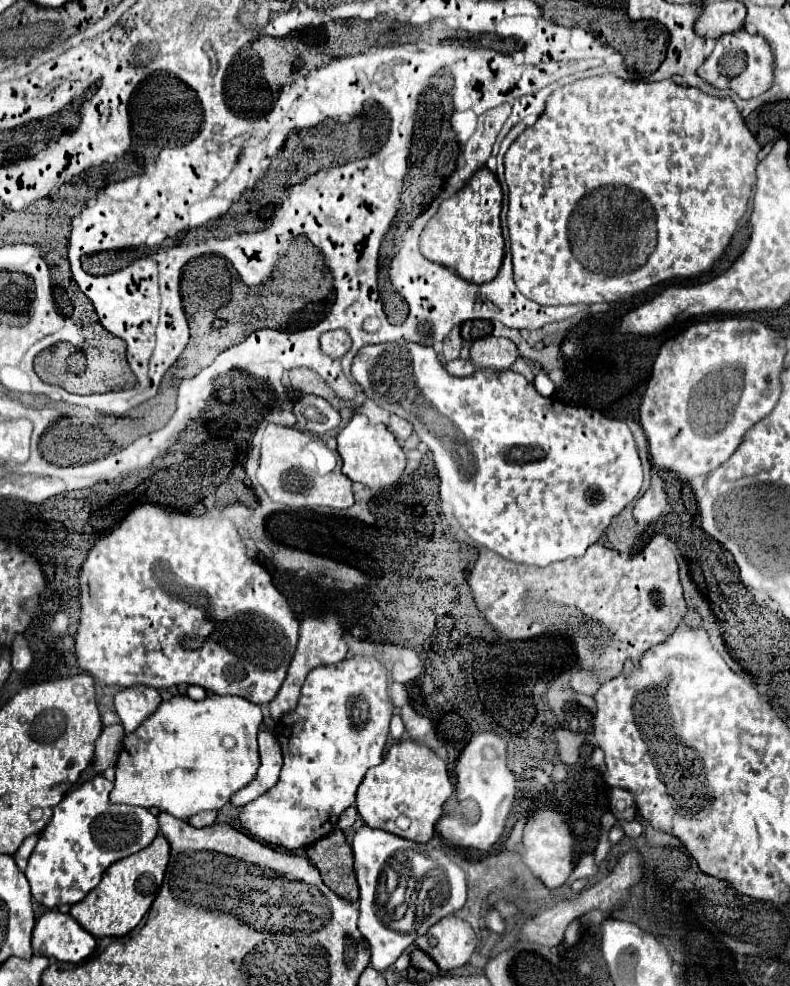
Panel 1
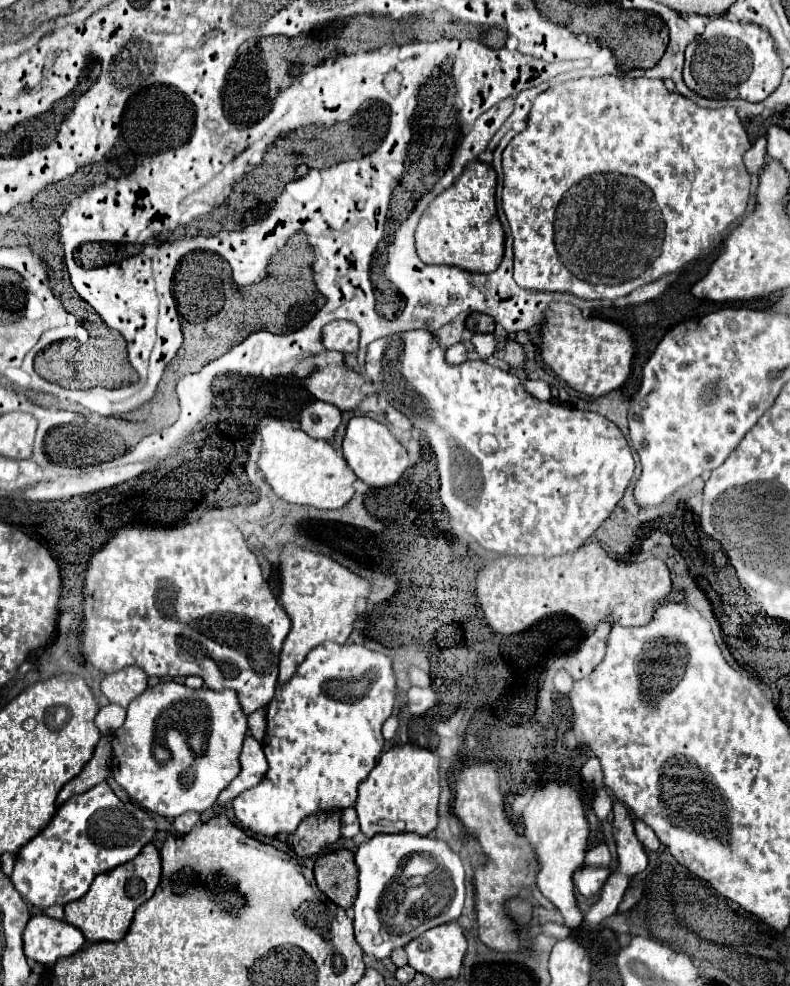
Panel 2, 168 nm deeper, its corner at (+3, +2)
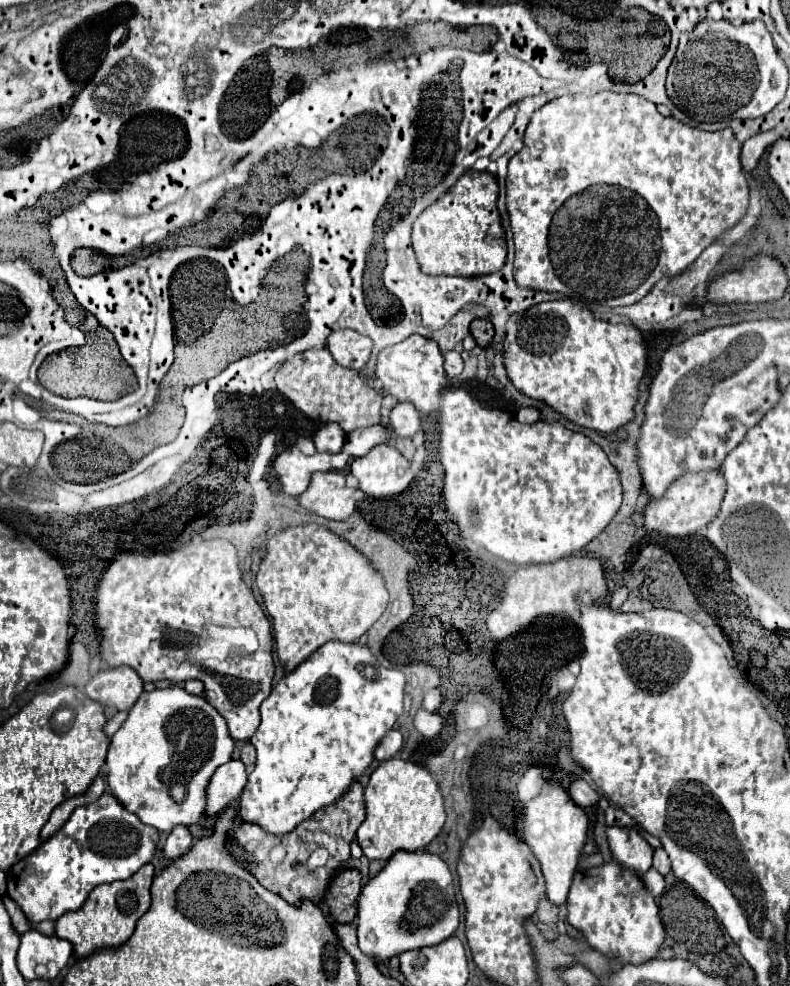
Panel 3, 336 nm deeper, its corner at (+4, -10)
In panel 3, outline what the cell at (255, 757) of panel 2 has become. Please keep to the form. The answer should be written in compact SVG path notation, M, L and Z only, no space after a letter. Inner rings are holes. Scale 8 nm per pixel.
M239 759L221 765L213 773L213 779L209 781L209 787L205 791L207 797L205 815L215 817L223 809L235 805L245 783L247 783L247 773L245 773L245 765Z

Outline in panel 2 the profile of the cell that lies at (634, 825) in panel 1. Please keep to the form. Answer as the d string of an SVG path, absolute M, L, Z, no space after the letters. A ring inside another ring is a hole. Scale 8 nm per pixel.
M636 819L636 827L634 827L634 831L636 831L636 837L642 841L644 849L648 849L648 851L656 851L656 849L660 847L660 841L656 841L656 839L658 839L656 833L654 833L646 823L642 823L640 819Z

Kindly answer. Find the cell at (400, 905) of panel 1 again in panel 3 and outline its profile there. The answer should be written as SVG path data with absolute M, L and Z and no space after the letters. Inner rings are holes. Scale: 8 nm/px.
M425 851L395 853L385 869L363 887L359 895L357 923L361 951L379 961L387 961L409 949L439 945L451 937L459 925L459 907L447 863L439 855Z

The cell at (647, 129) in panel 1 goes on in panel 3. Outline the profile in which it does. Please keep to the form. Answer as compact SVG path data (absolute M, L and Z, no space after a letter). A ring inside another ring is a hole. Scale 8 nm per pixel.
M601 91L595 95L563 95L555 101L549 101L539 111L535 111L525 131L523 149L515 153L515 157L509 161L507 209L509 209L511 231L513 231L513 241L515 241L517 285L531 287L537 291L557 291L557 293L567 295L573 301L601 303L609 307L633 305L641 301L657 281L677 277L717 239L717 235L733 227L737 219L745 215L745 209L749 203L749 187L741 171L739 155L741 155L741 143L735 139L731 129L721 129L715 133L693 129L673 117L659 115L657 107L639 95Z

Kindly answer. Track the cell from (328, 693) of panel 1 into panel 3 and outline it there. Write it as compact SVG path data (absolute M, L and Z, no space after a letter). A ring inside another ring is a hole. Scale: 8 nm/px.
M329 641L325 647L319 647L309 659L305 659L305 663L301 663L297 669L285 673L281 677L281 681L273 687L271 695L263 701L261 705L261 725L259 729L255 731L255 735L251 737L251 743L257 751L257 763L255 763L255 769L251 771L249 775L249 781L245 785L245 791L241 793L241 803L239 803L239 811L241 811L241 817L243 821L249 821L249 823L257 823L261 825L267 833L273 833L273 835L285 835L289 831L293 831L293 827L297 827L301 821L309 819L317 809L323 809L331 803L335 803L343 791L349 789L349 785L353 781L357 781L357 777L371 765L373 761L373 751L375 747L379 745L379 741L385 737L387 731L393 729L397 717L401 715L403 711L403 689L405 689L405 675L397 669L387 669L383 667L375 655L369 651L369 647L365 645L359 645L359 643L341 643L341 641Z

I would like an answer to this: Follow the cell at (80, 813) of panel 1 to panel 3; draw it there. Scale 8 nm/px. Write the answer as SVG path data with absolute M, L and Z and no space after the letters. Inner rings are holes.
M105 791L95 803L77 807L69 821L53 835L49 837L45 843L41 843L37 847L37 851L33 851L31 855L27 855L25 859L21 859L19 863L15 863L9 871L7 871L7 893L9 897L23 909L25 917L35 925L41 923L45 919L59 919L65 911L75 911L79 909L87 895L103 883L113 883L119 879L129 879L131 875L135 875L139 871L141 865L149 863L155 847L159 841L159 831L141 823L137 819L137 815L125 811L125 807L121 807L121 803L117 801L115 795L111 795L109 791Z

